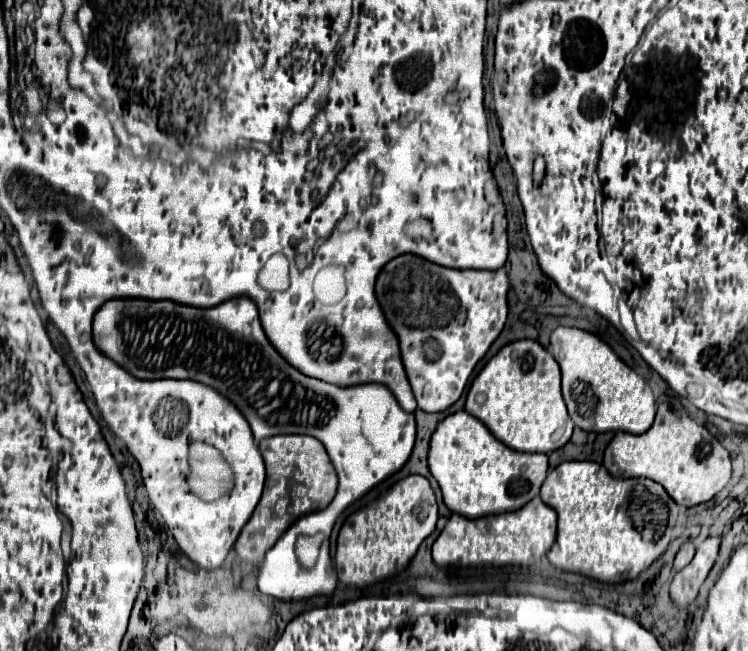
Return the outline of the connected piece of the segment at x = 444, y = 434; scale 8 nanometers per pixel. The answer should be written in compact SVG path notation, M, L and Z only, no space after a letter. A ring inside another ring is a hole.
M466 410L446 416L430 440L428 468L436 478L444 504L466 518L512 512L538 496L548 474L546 454L522 454L506 448L492 432Z

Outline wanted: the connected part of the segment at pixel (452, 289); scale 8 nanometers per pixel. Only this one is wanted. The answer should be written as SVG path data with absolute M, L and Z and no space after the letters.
M402 254L382 268L376 280L376 298L400 340L402 362L418 408L442 412L462 396L474 366L506 324L508 288L504 268L494 272L452 270L414 254Z

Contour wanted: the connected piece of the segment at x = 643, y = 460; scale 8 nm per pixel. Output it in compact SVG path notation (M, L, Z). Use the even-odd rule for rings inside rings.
M666 404L658 406L656 420L650 430L644 434L630 434L630 432L616 432L612 442L604 452L604 466L616 478L650 478L664 486L664 490L674 498L676 504L686 508L712 500L730 480L730 456L728 450L698 422L694 422L686 410L674 410Z

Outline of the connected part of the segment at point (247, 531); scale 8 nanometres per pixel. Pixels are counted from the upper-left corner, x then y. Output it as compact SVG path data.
M270 436L260 440L260 452L268 472L264 494L234 544L236 554L252 564L262 562L264 554L300 516L324 510L332 502L338 488L338 478L324 444L312 436Z

